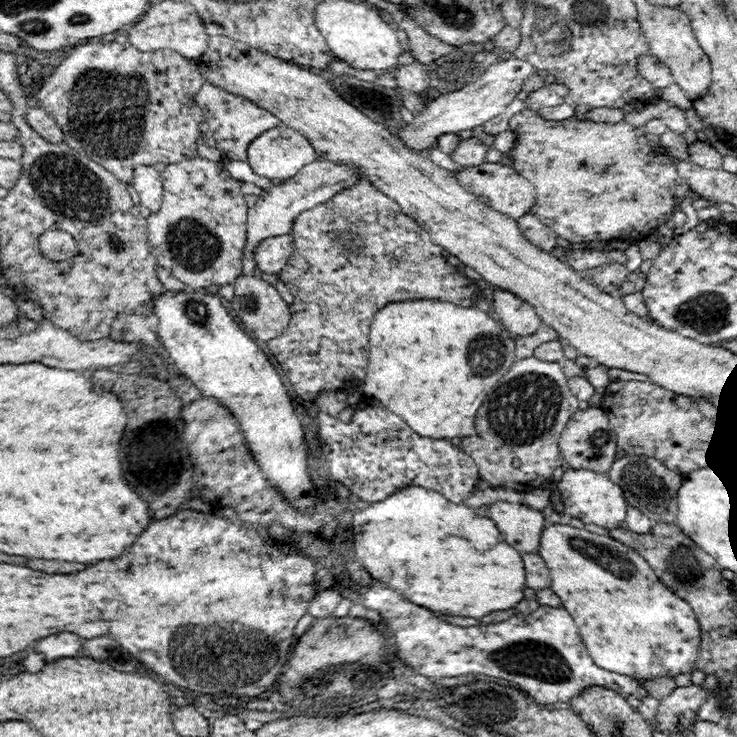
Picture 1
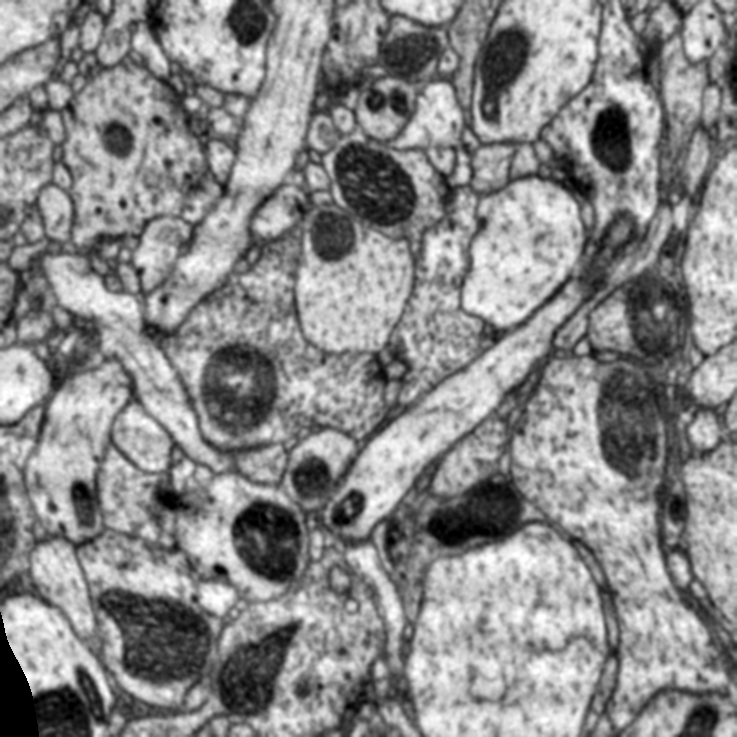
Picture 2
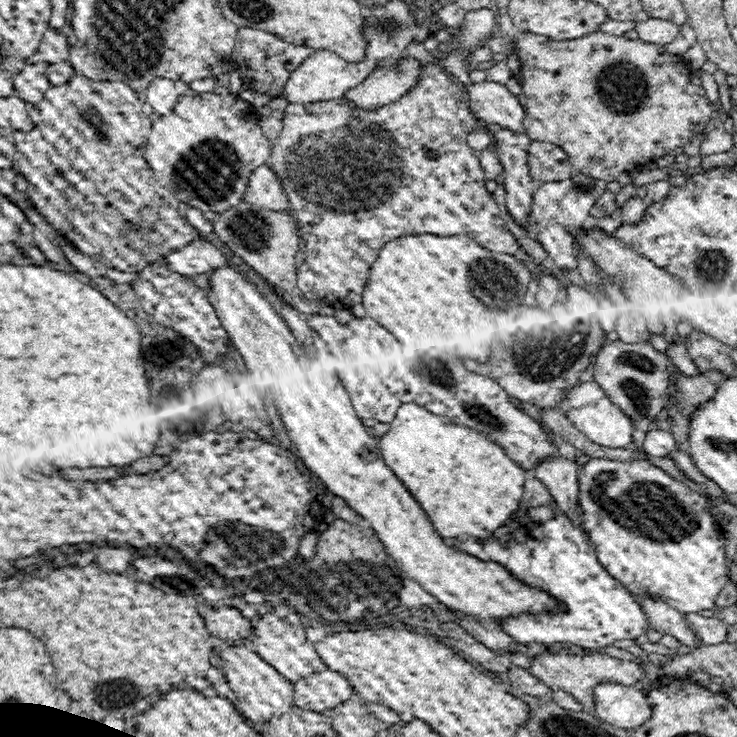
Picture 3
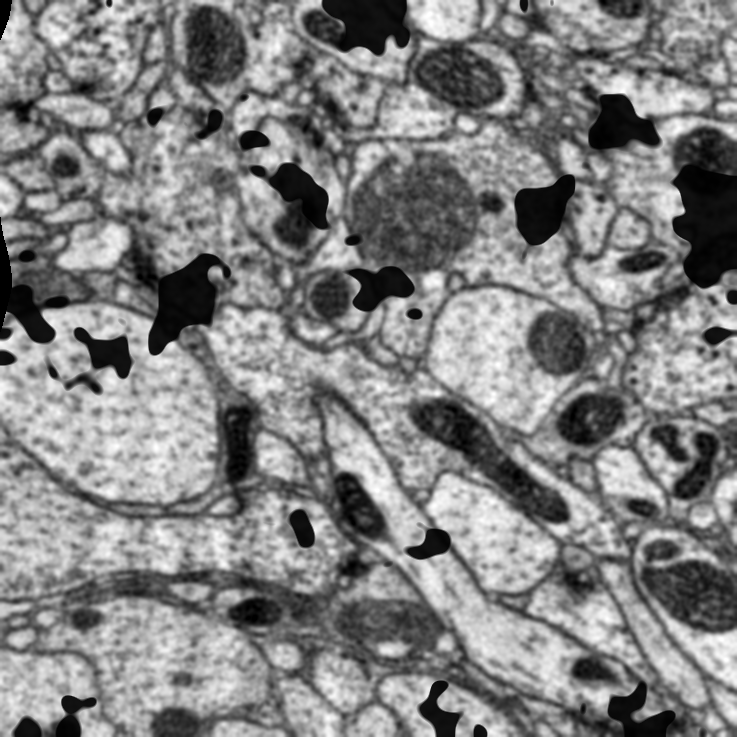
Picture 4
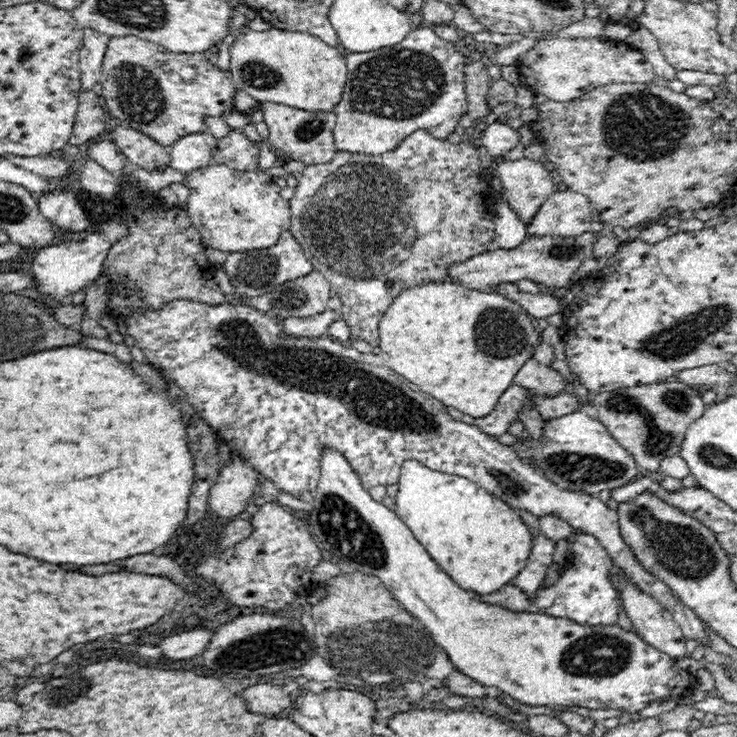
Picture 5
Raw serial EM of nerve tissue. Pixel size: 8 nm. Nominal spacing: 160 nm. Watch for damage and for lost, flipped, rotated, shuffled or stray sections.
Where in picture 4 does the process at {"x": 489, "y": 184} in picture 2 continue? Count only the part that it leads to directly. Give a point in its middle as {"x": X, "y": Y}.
{"x": 676, "y": 673}

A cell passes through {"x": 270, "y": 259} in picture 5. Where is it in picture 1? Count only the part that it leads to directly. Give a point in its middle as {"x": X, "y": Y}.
{"x": 272, "y": 257}

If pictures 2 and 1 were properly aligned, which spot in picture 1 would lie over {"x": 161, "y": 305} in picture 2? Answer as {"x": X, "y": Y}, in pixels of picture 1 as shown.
{"x": 426, "y": 177}

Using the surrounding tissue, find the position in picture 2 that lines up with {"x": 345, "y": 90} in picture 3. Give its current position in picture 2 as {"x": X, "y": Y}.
{"x": 148, "y": 407}

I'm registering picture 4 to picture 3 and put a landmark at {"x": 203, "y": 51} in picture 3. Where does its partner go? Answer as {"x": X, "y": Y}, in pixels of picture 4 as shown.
{"x": 288, "y": 71}

